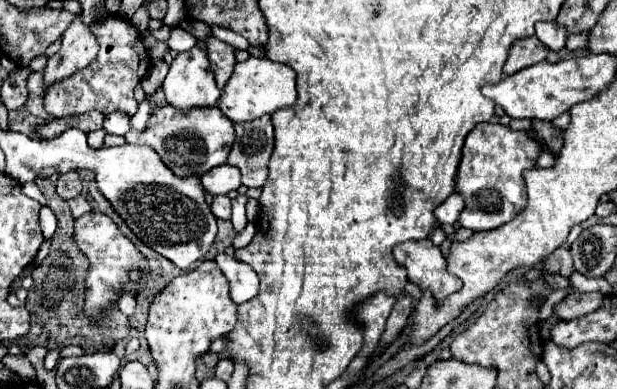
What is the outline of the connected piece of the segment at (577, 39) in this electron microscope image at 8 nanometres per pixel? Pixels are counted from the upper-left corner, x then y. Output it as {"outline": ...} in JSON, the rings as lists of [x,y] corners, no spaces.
{"outline":[[[577,32],[569,34],[567,45],[561,50],[561,59],[566,59],[570,51],[585,48],[589,44],[589,32]]]}

